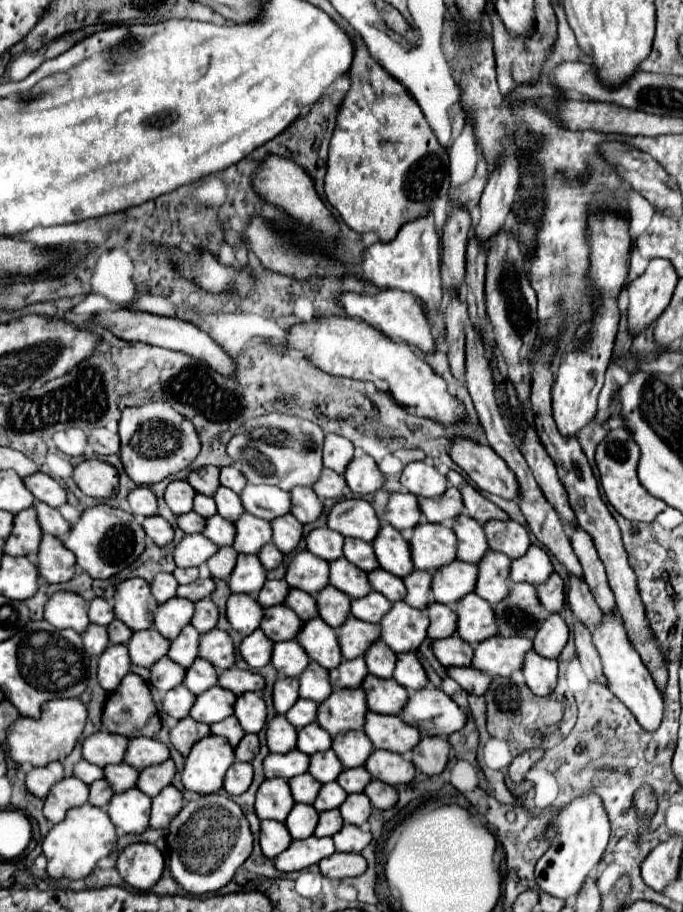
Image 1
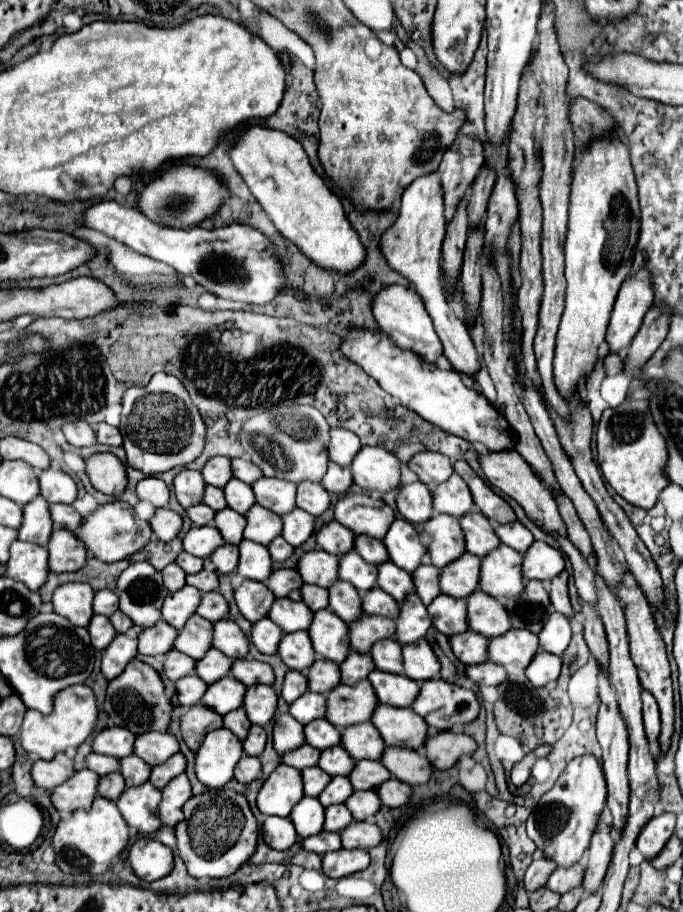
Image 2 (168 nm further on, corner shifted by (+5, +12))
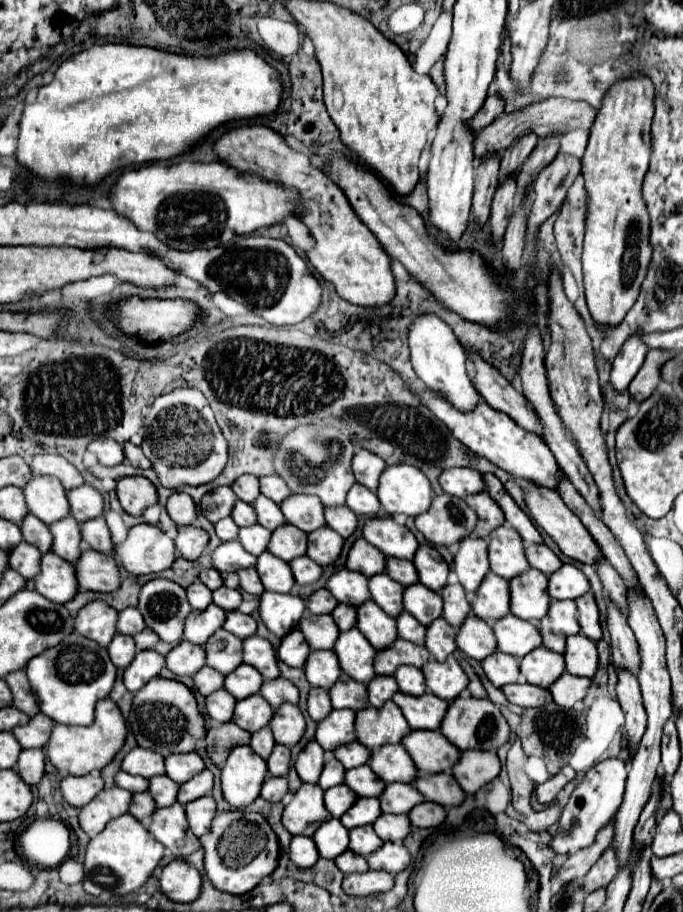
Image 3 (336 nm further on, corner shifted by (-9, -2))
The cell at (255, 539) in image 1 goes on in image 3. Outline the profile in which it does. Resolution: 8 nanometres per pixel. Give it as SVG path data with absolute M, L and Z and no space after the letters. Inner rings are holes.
M283 524L273 530L267 550L285 562L303 556L307 550L307 534L293 524Z

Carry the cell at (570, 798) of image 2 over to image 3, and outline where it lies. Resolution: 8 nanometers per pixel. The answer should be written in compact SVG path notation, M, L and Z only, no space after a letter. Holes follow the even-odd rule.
M621 758L603 760L597 766L593 766L591 770L587 770L587 774L577 784L567 806L561 812L559 830L549 842L551 850L557 854L573 854L583 848L589 848L595 842L595 836L599 834L599 830L603 830L603 826L607 826L611 822L611 818L617 814L617 810L623 802L625 778L627 778L627 766Z

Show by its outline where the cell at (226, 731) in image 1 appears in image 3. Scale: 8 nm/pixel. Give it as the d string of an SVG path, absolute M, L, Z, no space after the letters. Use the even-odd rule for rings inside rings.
M265 726L265 728L257 730L257 732L253 732L253 734L251 734L251 742L249 742L249 746L253 748L255 754L259 754L261 758L267 758L267 756L271 754L273 746L275 746L275 740L273 740L273 734L271 734L271 728Z

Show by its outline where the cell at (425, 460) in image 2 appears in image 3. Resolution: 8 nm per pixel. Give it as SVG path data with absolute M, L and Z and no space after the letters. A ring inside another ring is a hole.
M471 468L443 470L439 476L439 484L441 484L443 492L457 496L457 498L465 498L469 494L477 494L477 492L485 490L481 474L477 470L471 470Z

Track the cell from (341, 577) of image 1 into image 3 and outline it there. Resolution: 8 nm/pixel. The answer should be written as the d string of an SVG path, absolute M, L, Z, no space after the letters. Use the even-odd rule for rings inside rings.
M385 572L369 578L369 592L371 598L393 618L395 614L399 614L399 610L403 610L403 584L391 580Z

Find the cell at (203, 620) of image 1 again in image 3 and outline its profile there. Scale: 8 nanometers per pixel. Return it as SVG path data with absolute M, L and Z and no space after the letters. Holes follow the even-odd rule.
M231 610L231 612L227 612L227 620L225 620L223 628L243 640L243 638L249 638L251 634L255 634L257 622L251 616L241 614L239 610Z

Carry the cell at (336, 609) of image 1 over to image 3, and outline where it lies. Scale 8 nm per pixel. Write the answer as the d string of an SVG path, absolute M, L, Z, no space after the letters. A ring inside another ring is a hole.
M373 600L357 606L357 628L363 632L363 636L371 642L375 650L383 650L387 642L393 642L397 638L395 618L385 614Z

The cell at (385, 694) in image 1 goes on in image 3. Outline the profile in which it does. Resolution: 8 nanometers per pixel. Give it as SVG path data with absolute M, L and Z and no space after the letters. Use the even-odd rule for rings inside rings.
M403 692L393 694L391 698L403 712L405 720L413 730L427 730L427 728L439 728L439 722L443 720L443 714L447 712L447 702L437 698L431 692L425 692L423 696L409 696Z

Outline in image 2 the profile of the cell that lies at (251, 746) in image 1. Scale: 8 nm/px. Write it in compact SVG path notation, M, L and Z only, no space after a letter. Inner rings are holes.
M251 726L249 730L249 736L247 740L243 742L243 750L247 756L259 756L265 748L265 742L267 742L267 734L261 726Z

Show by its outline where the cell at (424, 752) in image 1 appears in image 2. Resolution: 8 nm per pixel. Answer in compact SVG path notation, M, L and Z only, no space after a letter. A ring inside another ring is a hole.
M445 730L439 732L437 736L427 738L425 742L425 756L437 770L449 770L455 762L459 762L461 756L469 756L477 750L477 742L455 730Z

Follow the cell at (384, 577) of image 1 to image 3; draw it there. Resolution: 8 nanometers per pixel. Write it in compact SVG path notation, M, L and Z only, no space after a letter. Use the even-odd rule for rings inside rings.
M415 582L407 586L403 592L403 608L409 614L413 614L423 626L427 626L431 618L441 616L443 600L439 598L439 592L433 592L427 586L423 586L421 582Z

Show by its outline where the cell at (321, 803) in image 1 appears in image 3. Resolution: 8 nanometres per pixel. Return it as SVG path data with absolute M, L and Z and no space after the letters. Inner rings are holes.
M357 798L355 804L339 818L341 824L351 830L355 826L365 826L375 822L375 818L379 818L381 810L379 810L379 800L377 798Z

